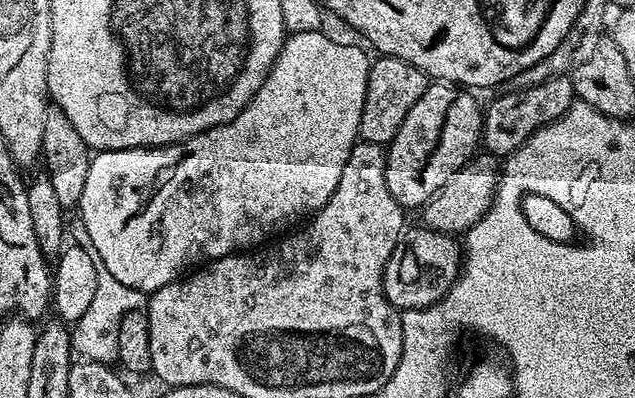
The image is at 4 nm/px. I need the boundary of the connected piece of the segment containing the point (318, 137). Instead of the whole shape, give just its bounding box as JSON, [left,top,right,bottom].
[79,29,371,296]

